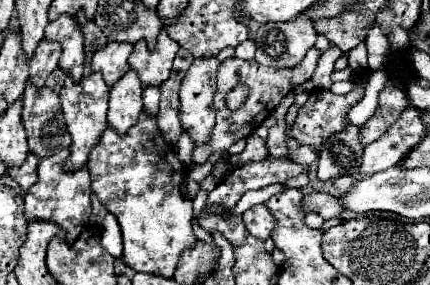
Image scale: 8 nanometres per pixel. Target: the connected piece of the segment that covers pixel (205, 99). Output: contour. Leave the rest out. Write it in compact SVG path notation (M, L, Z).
M216 57L194 59L180 87L180 121L194 143L206 143L214 127L214 93L216 93Z

